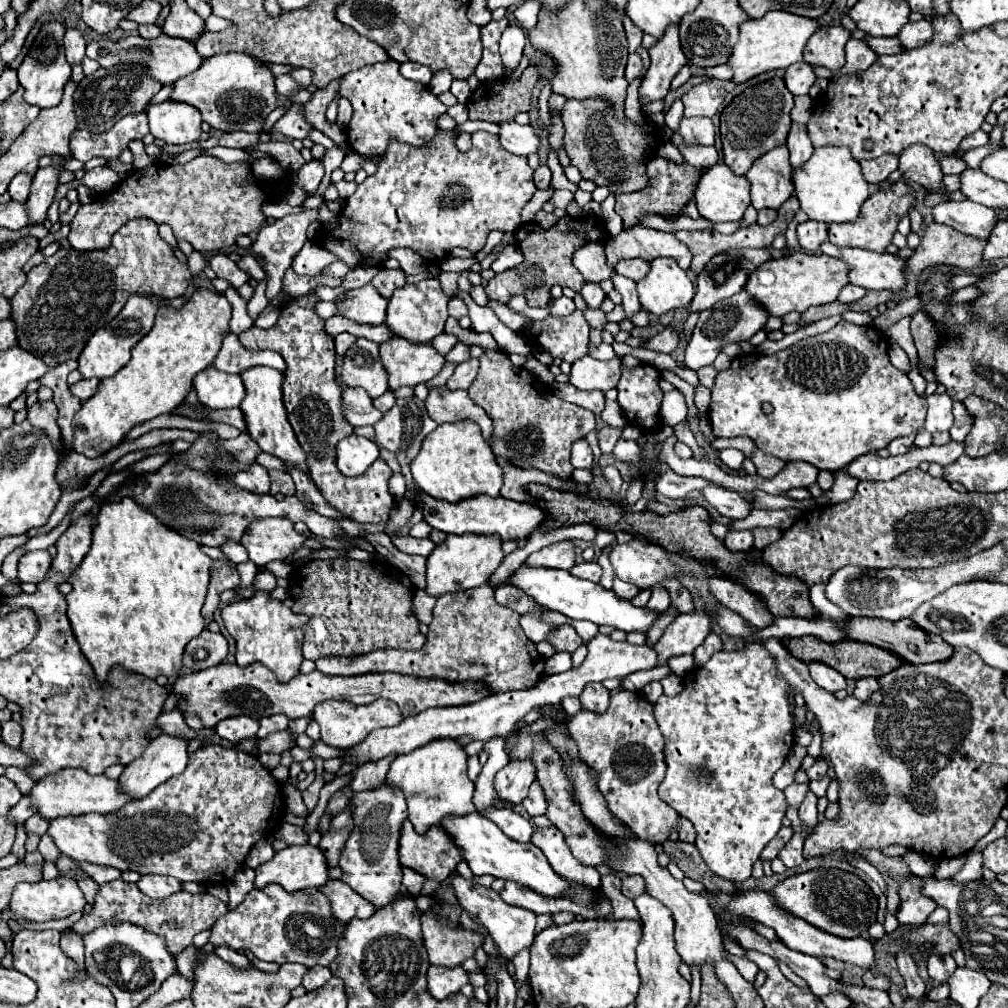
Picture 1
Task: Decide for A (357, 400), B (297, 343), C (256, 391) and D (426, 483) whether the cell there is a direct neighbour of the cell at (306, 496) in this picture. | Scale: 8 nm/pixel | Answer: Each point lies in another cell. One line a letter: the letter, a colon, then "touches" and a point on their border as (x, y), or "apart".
A: apart
B: touches (322, 495)
C: touches (298, 469)
D: apart

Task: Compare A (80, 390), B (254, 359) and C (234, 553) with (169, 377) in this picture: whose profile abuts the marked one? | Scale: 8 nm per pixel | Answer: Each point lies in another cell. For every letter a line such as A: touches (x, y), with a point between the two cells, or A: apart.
A: touches (94, 392)
B: touches (218, 351)
C: apart

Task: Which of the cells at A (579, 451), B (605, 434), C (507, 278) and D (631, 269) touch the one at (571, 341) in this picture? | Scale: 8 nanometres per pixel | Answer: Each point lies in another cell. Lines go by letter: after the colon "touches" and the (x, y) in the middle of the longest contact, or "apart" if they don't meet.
A: apart
B: apart
C: touches (498, 301)
D: apart

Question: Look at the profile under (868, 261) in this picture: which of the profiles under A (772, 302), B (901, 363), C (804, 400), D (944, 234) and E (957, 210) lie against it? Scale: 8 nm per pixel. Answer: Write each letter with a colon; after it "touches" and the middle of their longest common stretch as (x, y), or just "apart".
A: touches (840, 259)
B: apart
C: apart
D: touches (894, 290)
E: apart

